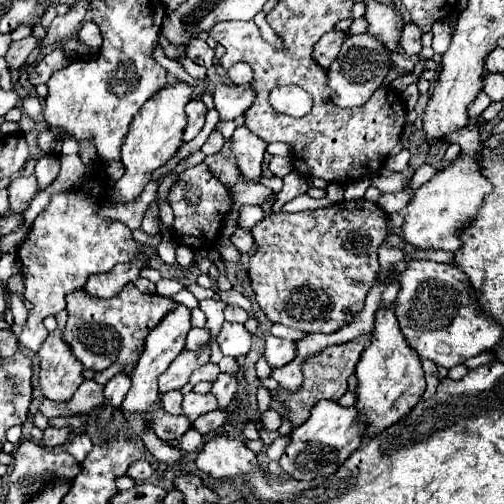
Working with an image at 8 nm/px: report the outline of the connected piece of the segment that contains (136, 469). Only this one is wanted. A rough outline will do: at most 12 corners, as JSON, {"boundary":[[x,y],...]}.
{"boundary":[[137,460],[127,476],[139,482],[149,480],[153,468],[147,460]]}

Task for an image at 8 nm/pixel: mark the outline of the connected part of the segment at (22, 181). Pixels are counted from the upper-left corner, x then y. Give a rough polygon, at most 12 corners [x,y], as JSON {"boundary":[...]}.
{"boundary":[[35,176],[9,186],[11,210],[23,214],[37,194]]}

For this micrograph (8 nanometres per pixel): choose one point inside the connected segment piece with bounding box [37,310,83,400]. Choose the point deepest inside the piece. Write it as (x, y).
(59, 373)

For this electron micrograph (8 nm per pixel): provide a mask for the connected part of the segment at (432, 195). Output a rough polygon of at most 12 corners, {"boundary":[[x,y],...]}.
{"boundary":[[479,132],[445,136],[461,158],[411,198],[403,238],[415,250],[461,246],[493,190],[481,176]]}

